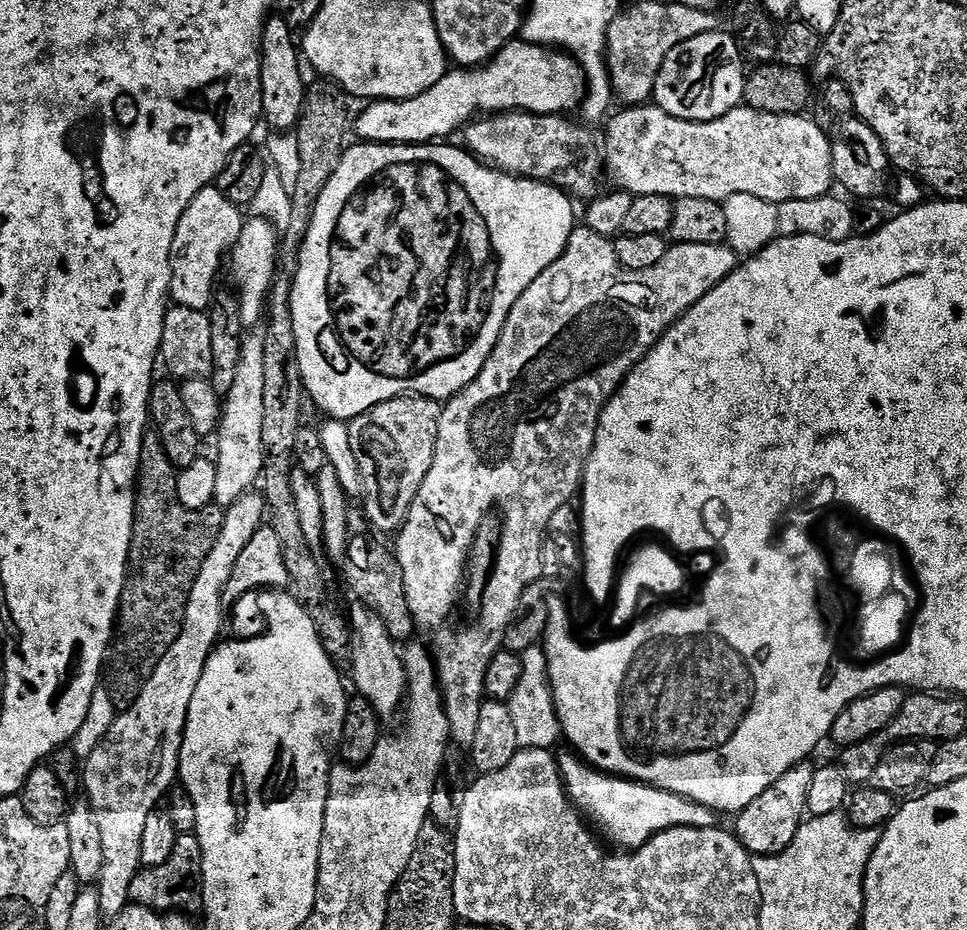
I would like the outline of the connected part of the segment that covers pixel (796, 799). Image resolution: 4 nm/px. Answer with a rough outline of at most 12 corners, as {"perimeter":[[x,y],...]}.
{"perimeter":[[796,764],[735,817],[752,856],[788,851],[816,768]]}

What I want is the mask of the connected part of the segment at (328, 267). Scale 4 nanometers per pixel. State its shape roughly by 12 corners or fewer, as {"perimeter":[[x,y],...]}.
{"perimeter":[[356,142],[292,282],[304,391],[447,402],[573,197]]}

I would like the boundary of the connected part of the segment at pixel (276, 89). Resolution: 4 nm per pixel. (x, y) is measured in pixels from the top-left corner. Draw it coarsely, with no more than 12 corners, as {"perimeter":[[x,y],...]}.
{"perimeter":[[283,15],[260,35],[260,111],[280,134],[303,112],[305,69]]}

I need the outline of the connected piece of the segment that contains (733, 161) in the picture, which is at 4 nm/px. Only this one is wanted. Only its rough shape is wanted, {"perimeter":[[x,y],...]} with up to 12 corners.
{"perimeter":[[747,106],[607,121],[607,175],[633,196],[834,188],[832,141],[804,114]]}

